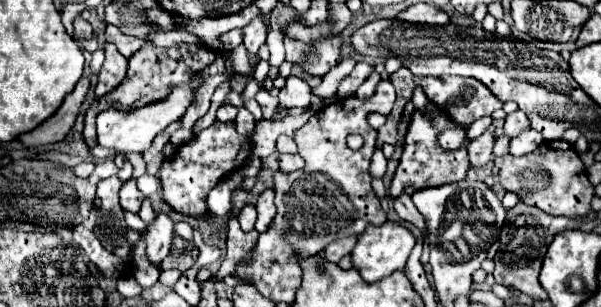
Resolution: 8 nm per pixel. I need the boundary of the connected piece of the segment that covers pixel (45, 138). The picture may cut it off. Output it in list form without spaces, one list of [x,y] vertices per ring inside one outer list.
[[[82,77],[76,83],[76,89],[66,97],[66,101],[62,103],[62,107],[58,109],[56,117],[44,121],[42,127],[38,127],[36,131],[30,131],[30,133],[22,135],[20,141],[26,147],[40,147],[40,145],[62,141],[70,133],[70,129],[74,127],[74,121],[78,117],[80,105],[82,105],[88,89],[90,89],[90,77]]]

